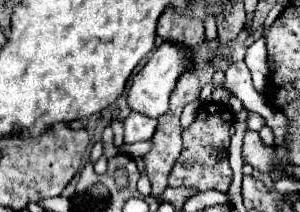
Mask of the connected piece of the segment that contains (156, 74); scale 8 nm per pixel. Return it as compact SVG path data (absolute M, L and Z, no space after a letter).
M218 40L214 42L204 42L200 46L200 50L196 54L188 52L186 48L178 46L178 44L170 44L170 42L164 42L154 54L152 58L146 62L146 66L134 76L134 84L128 92L128 106L132 112L140 112L148 118L160 118L166 110L168 110L168 100L170 100L170 94L176 86L176 80L178 76L182 74L184 68L188 66L196 66L196 68L202 68L206 64L210 64L212 56L216 54L218 50Z

